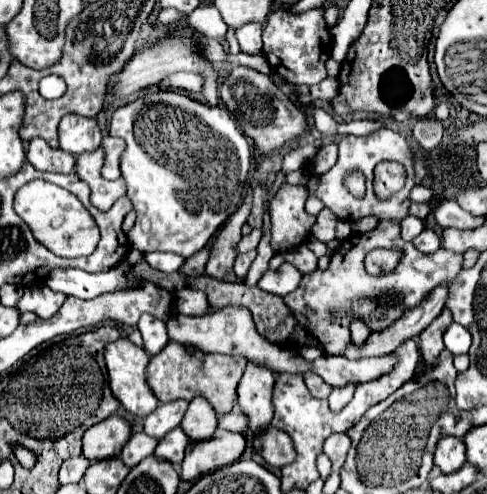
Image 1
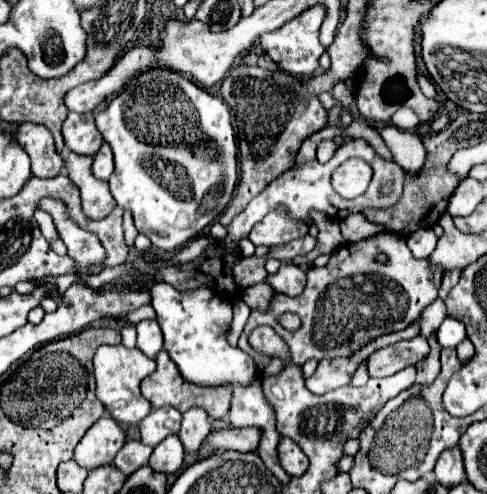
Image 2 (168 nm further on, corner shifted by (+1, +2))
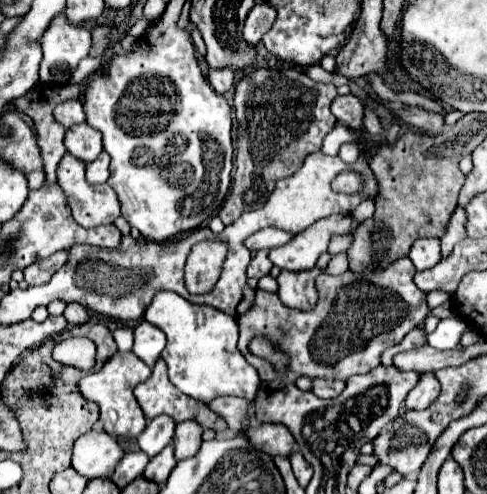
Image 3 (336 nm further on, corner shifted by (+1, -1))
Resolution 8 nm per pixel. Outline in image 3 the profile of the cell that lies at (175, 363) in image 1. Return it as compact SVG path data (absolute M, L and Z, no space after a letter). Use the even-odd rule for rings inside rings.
M159 359L159 361L155 363L151 377L149 377L145 383L141 383L141 385L135 387L135 397L137 397L137 401L139 401L139 405L141 405L141 409L143 409L143 413L145 413L147 419L153 419L153 417L157 417L157 415L169 415L175 423L193 419L193 421L197 421L201 427L213 429L213 431L217 431L217 433L227 429L227 425L223 423L223 419L217 417L213 411L209 411L209 407L207 407L205 403L183 395L183 393L169 381L169 377L167 377L167 367L165 367L165 361L163 361L163 359Z

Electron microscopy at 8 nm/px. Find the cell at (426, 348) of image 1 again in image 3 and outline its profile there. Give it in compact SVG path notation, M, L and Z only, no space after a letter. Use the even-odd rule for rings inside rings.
M433 373L421 375L419 383L409 391L409 395L405 399L405 409L409 409L409 411L411 409L417 409L417 411L427 409L439 397L439 391L441 391L441 387Z

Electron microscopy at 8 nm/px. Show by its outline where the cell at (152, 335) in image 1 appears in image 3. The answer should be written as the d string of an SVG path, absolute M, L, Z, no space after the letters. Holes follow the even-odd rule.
M145 319L135 327L135 343L133 343L133 353L143 359L149 367L155 365L155 361L159 359L159 353L165 347L165 333L147 323Z

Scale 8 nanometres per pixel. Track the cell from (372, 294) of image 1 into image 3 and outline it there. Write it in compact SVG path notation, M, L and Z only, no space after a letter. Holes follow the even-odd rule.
M399 259L397 263L391 263L385 271L379 271L379 273L359 273L357 275L353 271L345 271L343 275L337 275L337 277L321 275L321 277L317 277L319 303L317 303L317 309L313 309L313 311L289 309L281 303L277 293L257 291L253 311L247 311L245 315L239 317L239 331L241 331L239 333L239 349L245 355L245 359L257 369L257 373L261 373L263 381L281 379L285 383L295 383L299 377L309 377L309 379L319 379L321 377L321 379L343 379L343 381L347 381L353 375L369 373L371 369L375 369L381 363L381 353L387 347L393 347L393 345L401 343L403 337L411 329L421 325L425 321L427 313L429 313L425 293L415 287L413 275L415 275L415 267L413 267L411 259ZM271 325L281 325L287 331L287 337L277 341L279 347L285 351L285 355L289 351L289 363L287 363L285 371L281 371L281 373L269 361L249 353L249 349L247 349L249 341L255 339L255 337L269 339Z

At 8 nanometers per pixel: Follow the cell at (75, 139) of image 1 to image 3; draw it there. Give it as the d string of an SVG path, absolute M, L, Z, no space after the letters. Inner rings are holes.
M87 123L73 125L73 127L67 129L65 147L73 157L77 157L77 159L81 159L85 163L91 163L103 151L101 133L97 129L93 129L93 127L89 127Z

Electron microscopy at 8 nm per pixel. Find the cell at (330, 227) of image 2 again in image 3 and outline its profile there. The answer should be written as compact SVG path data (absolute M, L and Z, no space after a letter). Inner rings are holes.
M351 235L349 237L337 237L337 239L333 239L333 243L329 243L329 253L331 255L337 255L337 253L343 253L343 251L347 251L351 247Z

